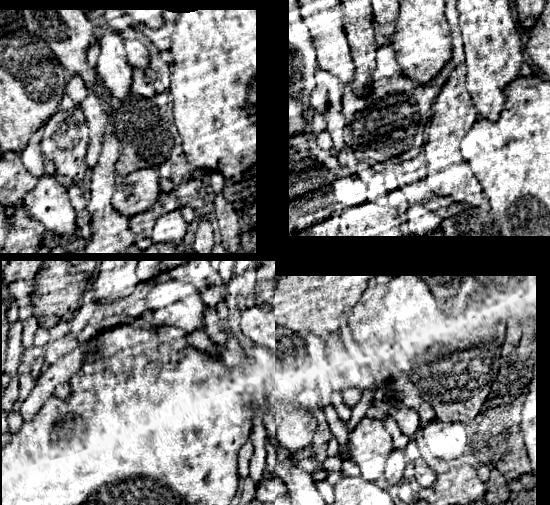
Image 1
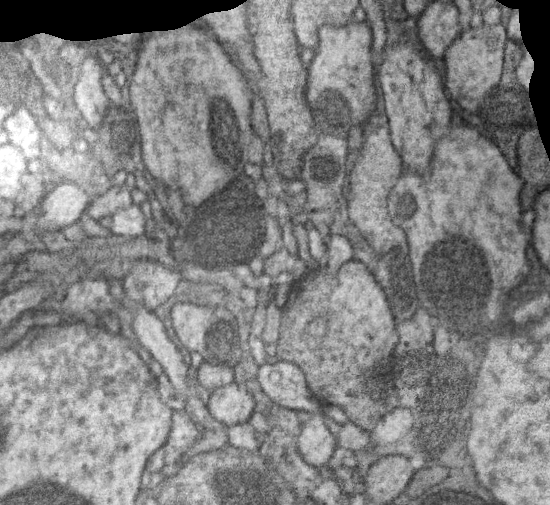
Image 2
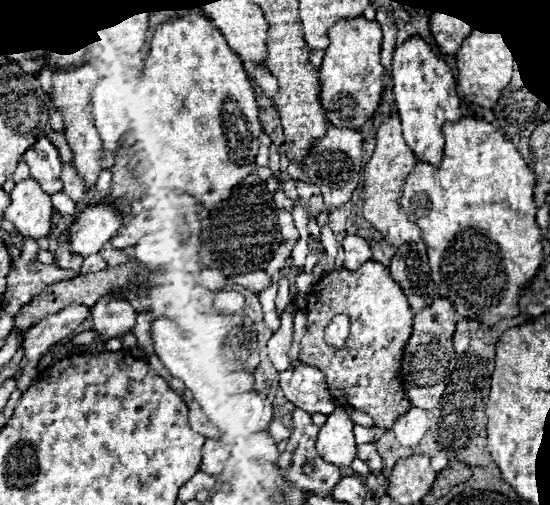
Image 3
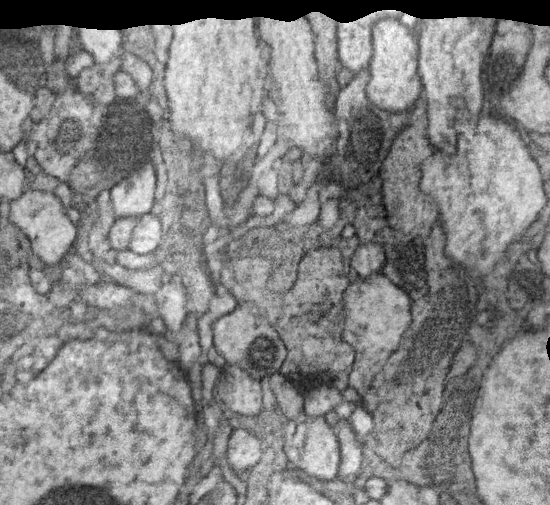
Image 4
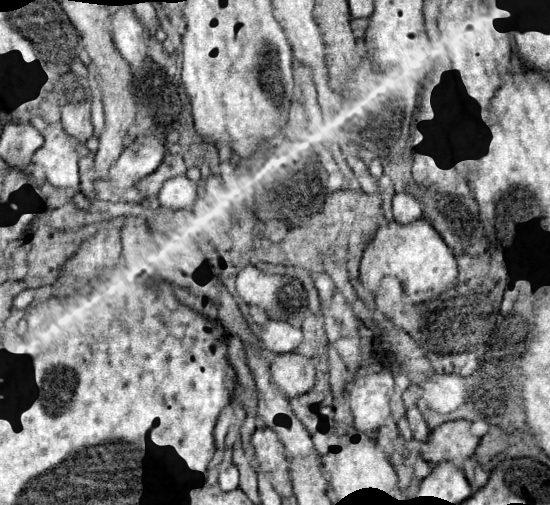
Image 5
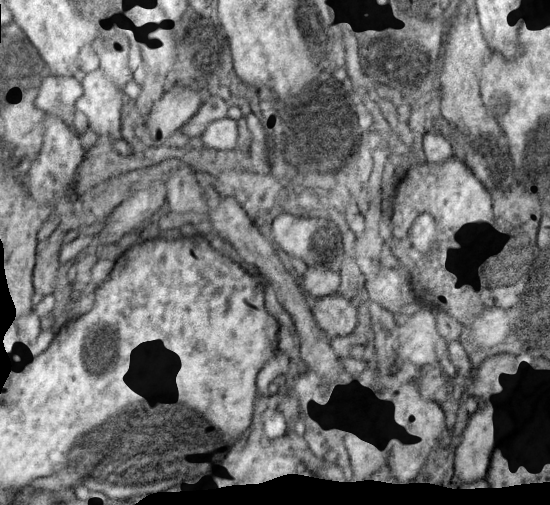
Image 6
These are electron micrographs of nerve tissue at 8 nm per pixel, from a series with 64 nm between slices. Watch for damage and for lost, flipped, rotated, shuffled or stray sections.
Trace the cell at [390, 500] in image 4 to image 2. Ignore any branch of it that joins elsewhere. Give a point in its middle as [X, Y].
[387, 481]

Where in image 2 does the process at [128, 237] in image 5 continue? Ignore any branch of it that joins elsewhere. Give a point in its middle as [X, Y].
[89, 295]

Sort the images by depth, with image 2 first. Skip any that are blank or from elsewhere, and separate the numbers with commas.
2, 3, 6, 5, 1, 4

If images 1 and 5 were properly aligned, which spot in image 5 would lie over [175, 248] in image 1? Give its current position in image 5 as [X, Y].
[181, 212]

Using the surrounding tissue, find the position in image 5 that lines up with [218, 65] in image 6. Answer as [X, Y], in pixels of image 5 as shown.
[180, 124]

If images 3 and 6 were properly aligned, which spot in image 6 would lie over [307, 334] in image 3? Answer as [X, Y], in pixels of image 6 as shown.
[391, 236]

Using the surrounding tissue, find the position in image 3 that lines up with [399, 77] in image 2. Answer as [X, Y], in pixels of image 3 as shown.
[411, 77]

